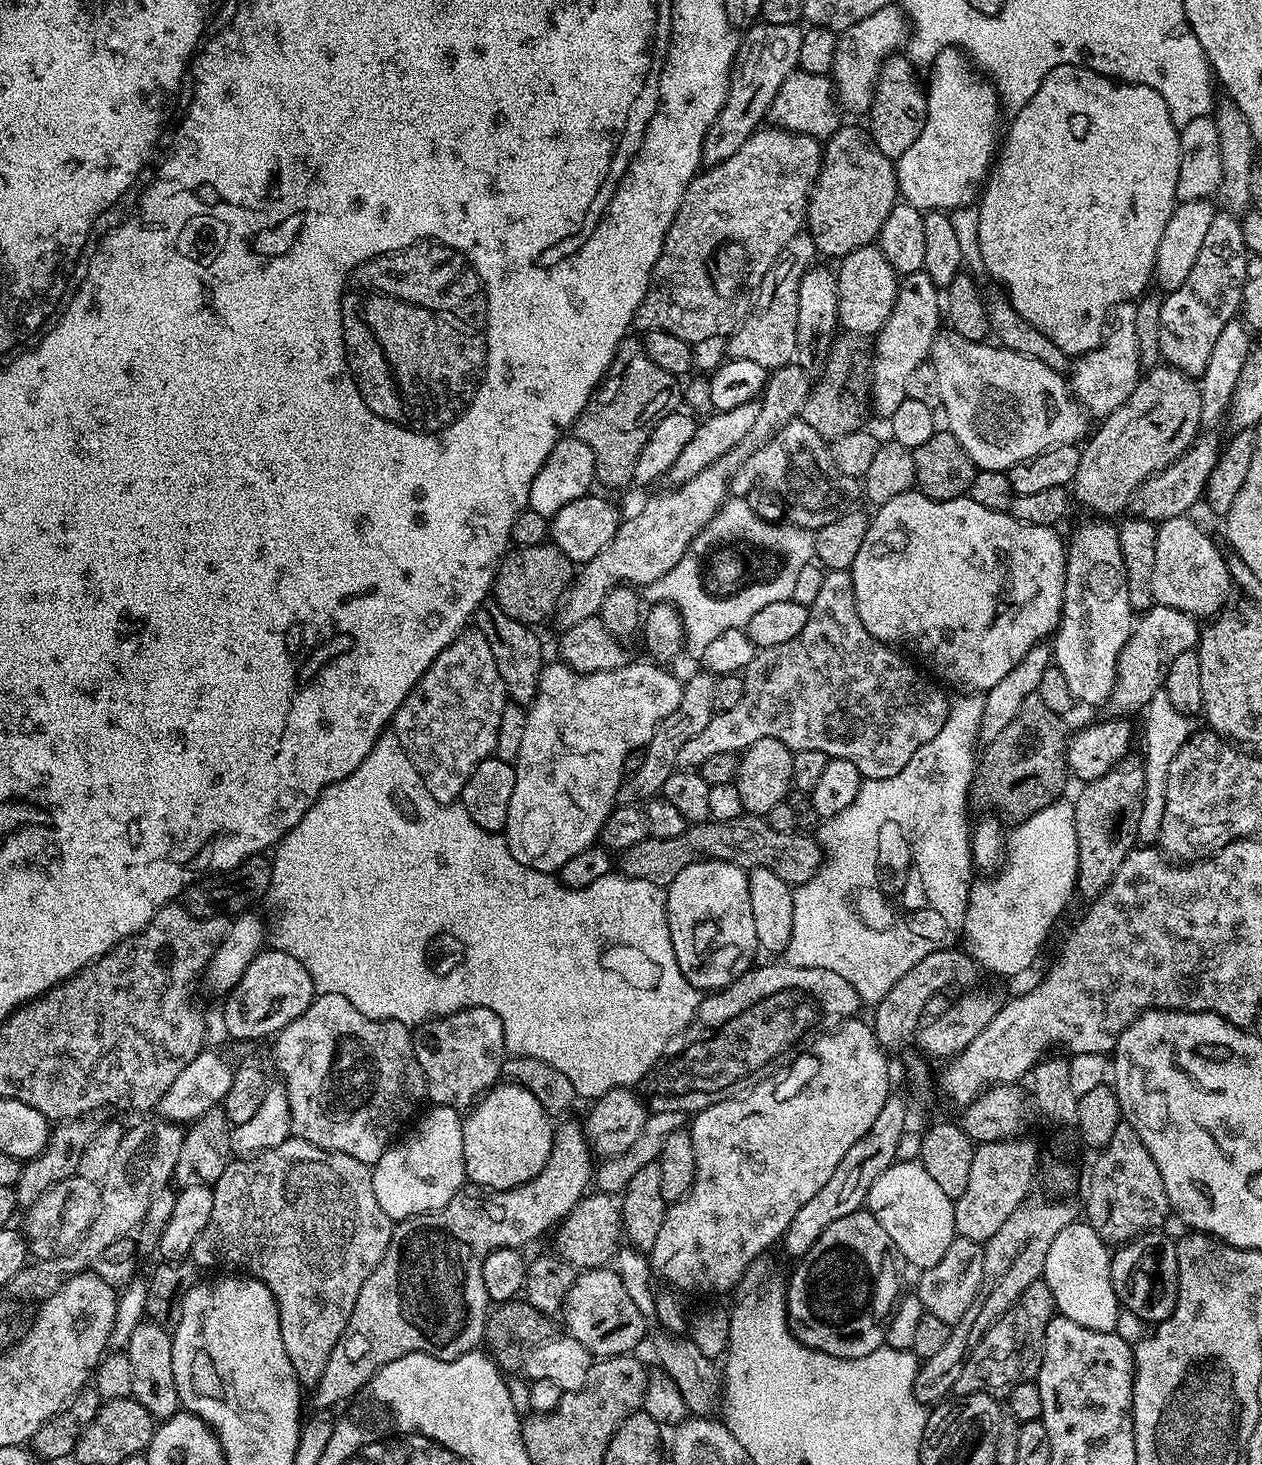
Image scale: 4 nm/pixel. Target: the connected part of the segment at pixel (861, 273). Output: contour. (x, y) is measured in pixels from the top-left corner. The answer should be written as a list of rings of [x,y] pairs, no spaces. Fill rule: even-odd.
[[[875,243],[862,246],[839,261],[838,290],[840,291],[839,327],[845,332],[853,332],[865,338],[875,337],[880,327],[890,318],[894,310],[896,292],[900,280],[894,266],[886,260],[886,254]]]

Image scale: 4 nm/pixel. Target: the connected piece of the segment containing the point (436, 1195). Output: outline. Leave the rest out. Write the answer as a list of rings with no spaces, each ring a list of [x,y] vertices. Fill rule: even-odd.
[[[441,1104],[429,1109],[424,1117],[421,1115],[411,1125],[413,1128],[409,1136],[401,1135],[389,1144],[382,1158],[371,1165],[374,1198],[378,1198],[378,1206],[386,1210],[393,1222],[446,1206],[446,1202],[450,1202],[450,1198],[461,1192],[466,1184],[462,1154],[464,1121],[461,1113]]]

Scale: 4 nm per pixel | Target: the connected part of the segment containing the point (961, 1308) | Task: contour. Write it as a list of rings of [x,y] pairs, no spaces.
[[[956,1236],[950,1242],[946,1254],[942,1254],[941,1260],[919,1273],[920,1281],[914,1288],[914,1295],[922,1302],[927,1315],[942,1318],[942,1322],[951,1326],[962,1318],[962,1314],[966,1314],[966,1310],[970,1310],[970,1302],[974,1302],[982,1286],[983,1269],[983,1247],[977,1241]]]

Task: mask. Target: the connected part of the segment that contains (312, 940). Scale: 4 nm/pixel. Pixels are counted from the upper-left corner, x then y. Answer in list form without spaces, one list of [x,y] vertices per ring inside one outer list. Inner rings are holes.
[[[391,730],[381,732],[380,737],[374,742],[370,754],[350,775],[342,778],[338,782],[334,782],[329,788],[325,788],[324,791],[320,793],[320,797],[304,811],[302,819],[280,839],[279,844],[275,845],[274,853],[275,852],[276,856],[273,855],[271,857],[272,881],[268,887],[268,895],[266,897],[267,903],[270,902],[276,907],[276,925],[274,925],[273,928],[271,925],[270,928],[271,943],[279,948],[280,951],[288,952],[294,958],[298,958],[298,962],[302,962],[302,966],[306,966],[306,970],[312,979],[312,985],[315,986],[317,993],[342,994],[357,1010],[362,1010],[362,1014],[366,1014],[366,1018],[393,1020],[394,1022],[402,1022],[409,1026],[415,1026],[437,1016],[448,1016],[449,1013],[457,1012],[463,1008],[489,1008],[490,1010],[494,1010],[494,1014],[498,1014],[498,1018],[502,1018],[505,1053],[511,1054],[512,1056],[538,1058],[542,1062],[554,1066],[554,1070],[562,1070],[562,1074],[566,1074],[566,1078],[570,1078],[577,1097],[584,1099],[585,1096],[588,1102],[596,1101],[602,1094],[606,1094],[614,1088],[639,1085],[652,1067],[656,1065],[660,1055],[664,1052],[665,1046],[667,1046],[683,1028],[689,1027],[696,1019],[696,1011],[698,1010],[702,996],[698,989],[682,974],[682,970],[674,958],[674,946],[670,942],[670,926],[668,925],[668,898],[665,889],[661,887],[661,885],[655,884],[654,882],[646,882],[642,878],[634,878],[633,876],[609,874],[598,878],[598,882],[590,882],[590,886],[586,886],[585,888],[565,888],[555,875],[547,872],[535,872],[532,868],[522,866],[522,862],[518,862],[518,858],[514,858],[514,854],[510,854],[508,842],[504,839],[503,835],[490,833],[482,826],[478,826],[474,822],[474,818],[470,818],[470,814],[466,814],[463,804],[459,802],[439,804],[439,802],[436,801],[434,794],[430,794],[430,790],[426,790],[426,786],[422,782],[420,772],[414,766],[414,762],[410,762],[406,750],[402,750],[402,742],[398,742],[396,733]]]

